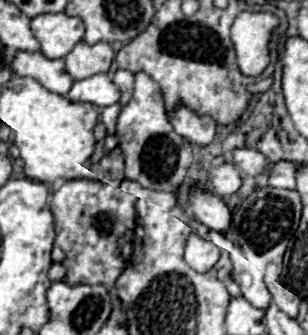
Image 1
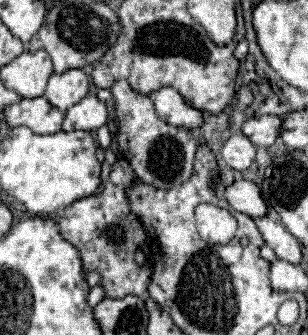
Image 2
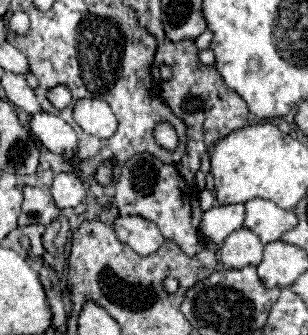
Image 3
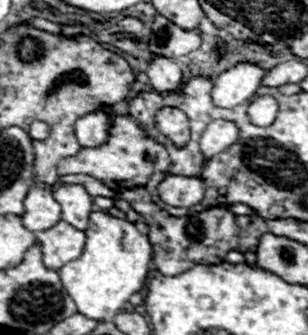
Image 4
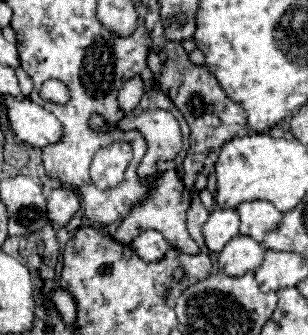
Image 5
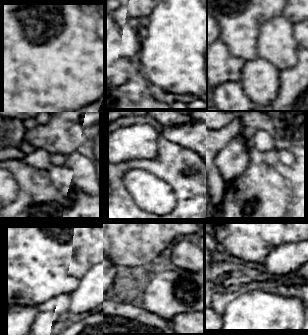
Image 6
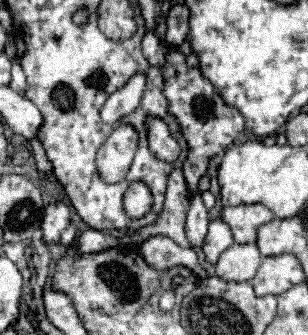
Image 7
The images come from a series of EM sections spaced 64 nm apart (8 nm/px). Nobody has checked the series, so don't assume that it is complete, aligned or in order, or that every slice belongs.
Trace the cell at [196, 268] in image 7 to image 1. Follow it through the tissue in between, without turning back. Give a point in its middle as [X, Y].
[190, 125]

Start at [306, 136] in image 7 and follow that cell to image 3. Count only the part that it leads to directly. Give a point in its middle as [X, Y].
[307, 117]

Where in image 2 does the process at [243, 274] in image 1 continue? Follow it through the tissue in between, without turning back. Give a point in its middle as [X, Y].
[286, 247]

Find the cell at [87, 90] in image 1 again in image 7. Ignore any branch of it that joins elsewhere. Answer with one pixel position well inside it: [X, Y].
[219, 238]

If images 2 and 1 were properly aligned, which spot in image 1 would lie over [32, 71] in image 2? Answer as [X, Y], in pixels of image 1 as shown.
[64, 28]

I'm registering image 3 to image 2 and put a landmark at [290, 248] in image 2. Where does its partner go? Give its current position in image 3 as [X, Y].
[17, 89]

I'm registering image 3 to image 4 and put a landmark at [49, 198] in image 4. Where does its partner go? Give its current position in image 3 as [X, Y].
[226, 250]

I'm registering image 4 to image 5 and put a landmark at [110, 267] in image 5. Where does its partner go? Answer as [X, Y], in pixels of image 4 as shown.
[82, 86]

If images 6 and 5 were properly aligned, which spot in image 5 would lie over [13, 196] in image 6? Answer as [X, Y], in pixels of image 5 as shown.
[112, 37]

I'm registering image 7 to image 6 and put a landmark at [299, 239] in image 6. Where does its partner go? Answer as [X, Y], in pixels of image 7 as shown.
[83, 320]

